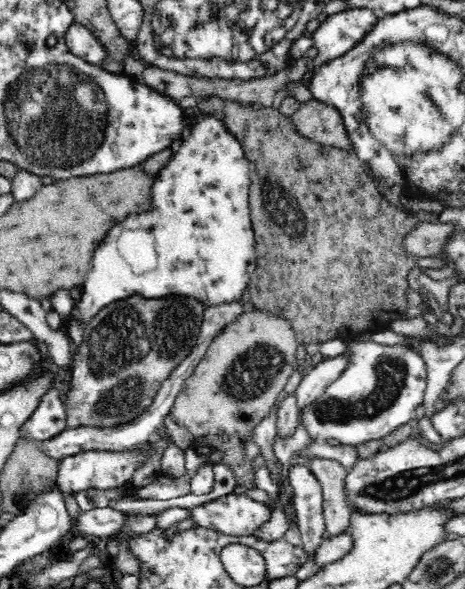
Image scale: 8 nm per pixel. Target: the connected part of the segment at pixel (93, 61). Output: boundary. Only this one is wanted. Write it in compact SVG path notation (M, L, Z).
M74 22L66 32L66 44L76 56L91 65L104 66L108 60L106 47L82 23Z

